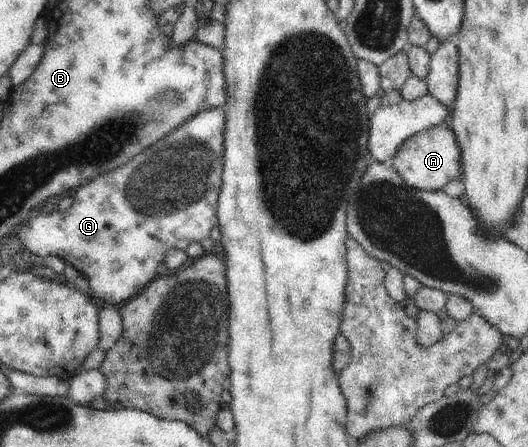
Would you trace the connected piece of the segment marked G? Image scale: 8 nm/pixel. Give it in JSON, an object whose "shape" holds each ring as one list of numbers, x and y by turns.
{"shape":[[212,108,192,117,186,124,149,146,125,165,96,177,72,194,73,203,65,211,53,214,36,211,18,228,24,247,41,258,50,255,73,266,88,283,88,296,102,305,120,307,135,297,158,275,160,262,168,251,185,251,193,242,201,242,218,226,216,214,222,184,222,138,224,108]]}

